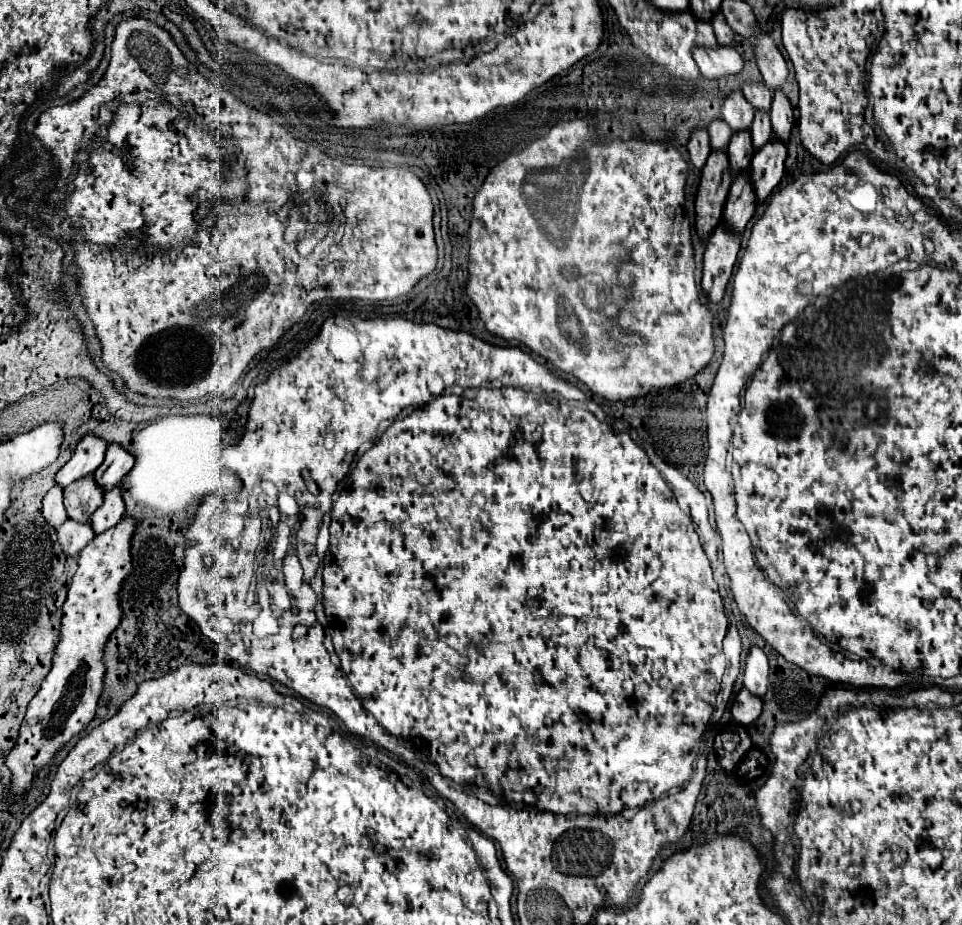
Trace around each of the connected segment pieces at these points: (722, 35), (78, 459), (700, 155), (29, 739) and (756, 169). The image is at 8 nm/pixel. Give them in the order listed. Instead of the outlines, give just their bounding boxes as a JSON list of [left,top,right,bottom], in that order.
[[711,11,735,45],[55,433,107,487],[687,127,711,171],[5,515,139,801],[751,139,787,199]]

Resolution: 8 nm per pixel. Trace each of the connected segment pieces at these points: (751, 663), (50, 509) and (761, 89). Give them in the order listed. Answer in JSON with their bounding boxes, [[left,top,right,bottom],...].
[[743,647,769,697],[43,483,67,527],[741,81,771,111]]

